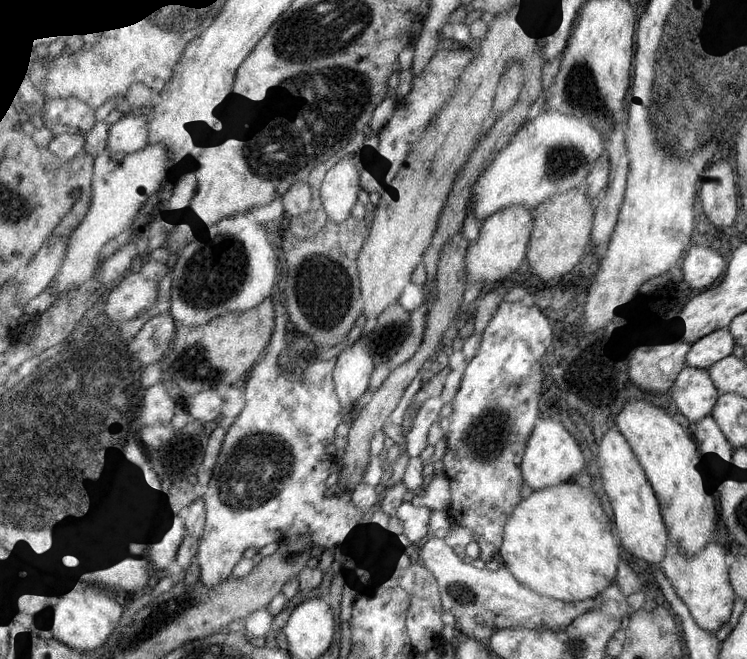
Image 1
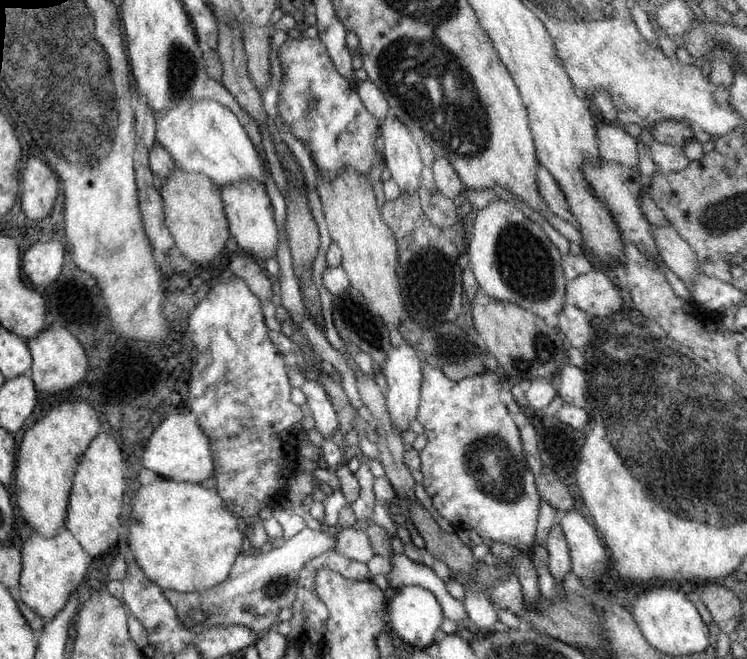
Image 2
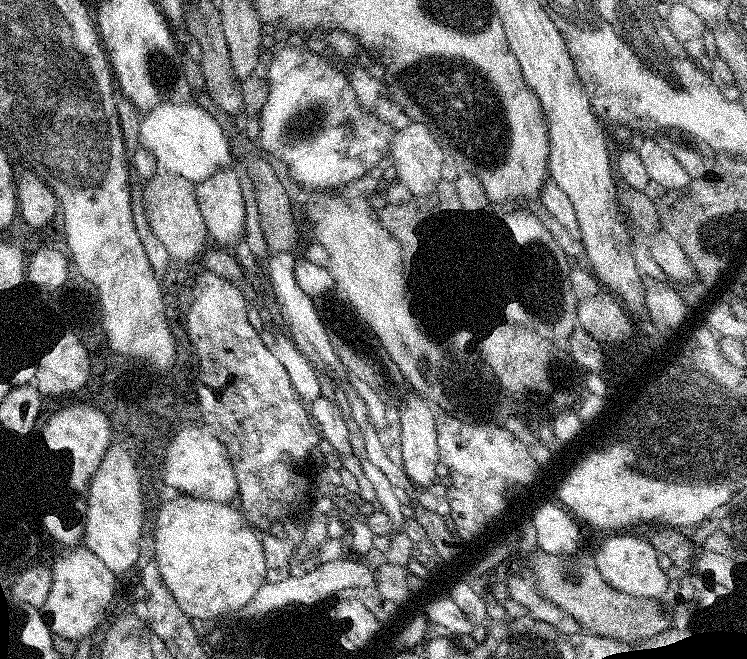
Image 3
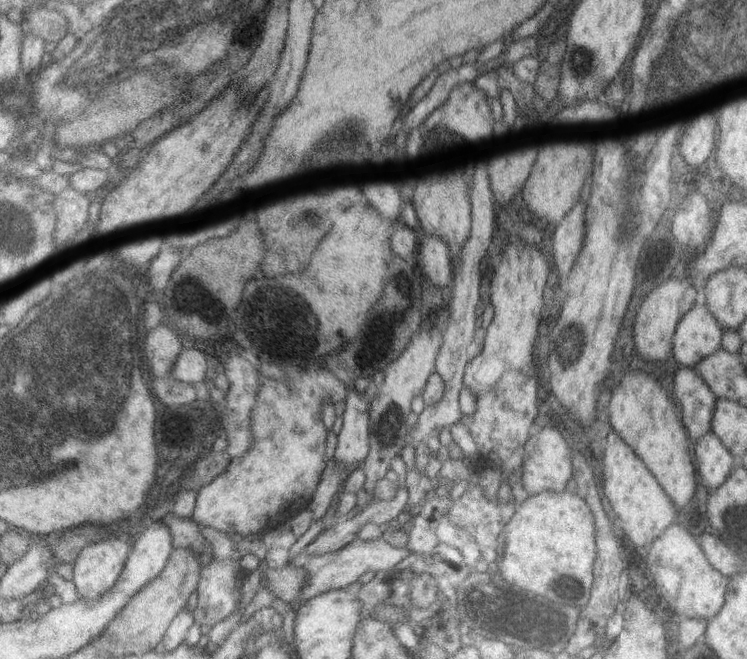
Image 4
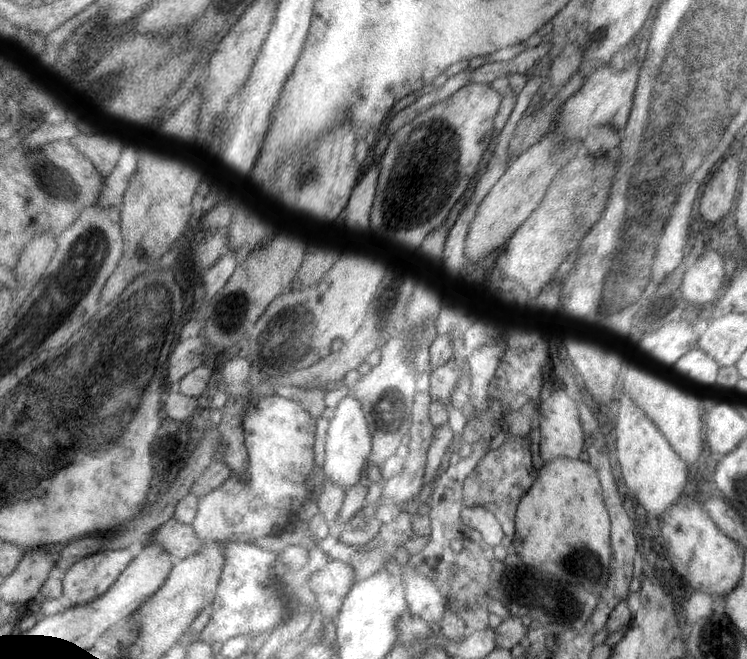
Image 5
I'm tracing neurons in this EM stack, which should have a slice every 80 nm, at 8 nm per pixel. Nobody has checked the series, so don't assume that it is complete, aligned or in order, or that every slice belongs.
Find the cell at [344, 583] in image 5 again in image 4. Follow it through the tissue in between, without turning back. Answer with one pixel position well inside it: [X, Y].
[286, 583]

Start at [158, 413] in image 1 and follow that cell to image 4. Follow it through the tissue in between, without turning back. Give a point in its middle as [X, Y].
[161, 347]

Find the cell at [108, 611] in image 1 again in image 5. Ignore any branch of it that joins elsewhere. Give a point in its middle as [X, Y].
[93, 575]

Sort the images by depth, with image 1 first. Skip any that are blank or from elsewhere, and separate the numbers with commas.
1, 2, 3, 4, 5

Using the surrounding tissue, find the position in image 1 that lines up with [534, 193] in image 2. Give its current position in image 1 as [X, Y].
[204, 198]

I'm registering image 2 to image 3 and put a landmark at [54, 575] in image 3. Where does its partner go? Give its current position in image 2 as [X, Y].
[28, 553]

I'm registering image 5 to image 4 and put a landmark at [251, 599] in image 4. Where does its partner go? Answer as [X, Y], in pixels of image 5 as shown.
[282, 607]

